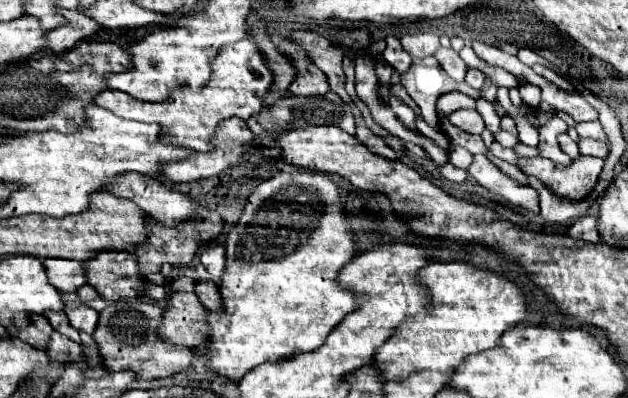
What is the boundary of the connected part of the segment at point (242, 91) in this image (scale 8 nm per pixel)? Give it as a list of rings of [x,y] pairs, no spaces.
[[[242,39],[238,43],[224,45],[216,59],[212,61],[212,79],[206,89],[194,93],[190,89],[174,91],[168,101],[162,103],[148,103],[138,101],[126,93],[120,91],[104,91],[100,93],[94,103],[116,113],[122,119],[132,121],[144,121],[144,123],[158,123],[166,131],[166,141],[172,141],[180,147],[192,147],[202,153],[212,153],[214,143],[212,137],[218,129],[218,125],[230,117],[242,117],[248,119],[250,115],[260,113],[266,109],[266,95],[270,93],[270,87],[274,85],[274,73],[270,71],[264,53],[256,47],[254,39]]]

